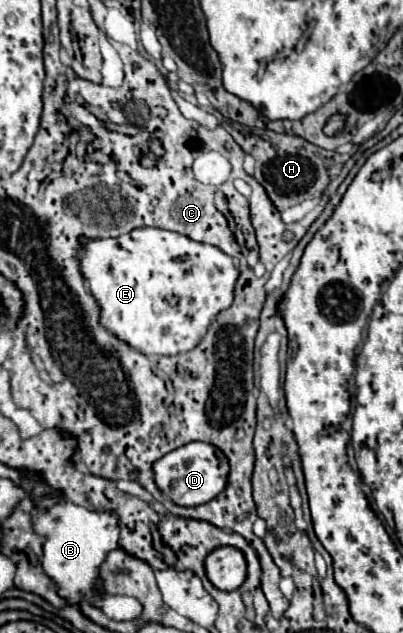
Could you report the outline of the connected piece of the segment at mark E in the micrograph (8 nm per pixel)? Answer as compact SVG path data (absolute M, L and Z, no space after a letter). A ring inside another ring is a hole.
M136 228L118 238L86 240L80 256L80 268L86 282L102 308L102 324L146 356L172 356L192 350L206 334L212 318L230 308L234 300L234 286L240 276L234 258L212 244L194 242L178 232L160 228Z

